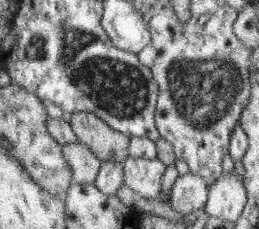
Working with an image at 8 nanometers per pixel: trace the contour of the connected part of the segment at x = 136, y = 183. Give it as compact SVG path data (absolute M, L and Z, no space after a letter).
M128 157L124 166L124 184L132 188L142 203L147 198L156 198L162 192L162 178L166 165L157 159Z

